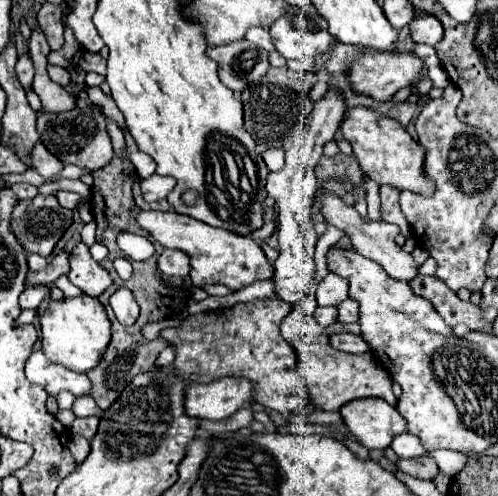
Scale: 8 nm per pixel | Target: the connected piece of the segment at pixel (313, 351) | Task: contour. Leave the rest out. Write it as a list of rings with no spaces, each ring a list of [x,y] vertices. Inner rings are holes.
[[[304,296],[304,300],[296,302],[292,306],[292,312],[282,322],[282,336],[288,340],[298,354],[298,374],[304,378],[310,400],[322,408],[336,412],[342,404],[356,400],[356,398],[384,398],[390,404],[396,404],[396,398],[392,394],[392,378],[388,376],[386,368],[376,360],[372,352],[366,352],[362,356],[346,354],[340,350],[334,350],[324,334],[324,328],[316,324],[314,320],[316,300],[314,296]]]

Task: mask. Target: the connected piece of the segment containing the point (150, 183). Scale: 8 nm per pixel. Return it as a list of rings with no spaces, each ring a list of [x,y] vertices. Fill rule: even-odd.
[[[152,174],[150,178],[142,180],[142,198],[144,198],[146,202],[164,200],[174,186],[176,186],[176,180],[174,180],[174,178]]]

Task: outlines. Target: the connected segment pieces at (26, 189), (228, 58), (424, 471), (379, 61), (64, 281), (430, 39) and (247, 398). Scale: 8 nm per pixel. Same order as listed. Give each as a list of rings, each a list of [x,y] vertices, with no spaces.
[[[18,182],[14,186],[10,186],[10,190],[18,196],[18,200],[26,200],[26,198],[34,198],[38,194],[38,188],[26,182]]]
[[[238,40],[226,46],[210,46],[206,54],[218,62],[218,74],[222,84],[234,92],[242,92],[248,84],[260,80],[268,68],[268,52],[256,48],[248,40]]]
[[[418,456],[418,458],[408,458],[408,460],[398,460],[398,470],[404,474],[410,474],[420,480],[434,480],[438,476],[438,464],[434,462],[432,456]]]
[[[370,50],[364,56],[360,56],[360,60],[352,66],[350,84],[358,94],[364,94],[364,96],[370,96],[376,100],[390,100],[400,88],[416,84],[424,74],[426,74],[424,60],[412,52],[398,52],[398,50],[376,52],[376,50]]]
[[[60,276],[60,278],[54,282],[54,286],[58,286],[58,288],[64,292],[64,298],[72,298],[72,296],[82,294],[82,290],[80,290],[78,286],[74,286],[66,276]]]
[[[424,14],[410,22],[410,34],[412,34],[414,42],[434,46],[442,38],[442,24],[440,24],[440,20],[436,20],[436,16]]]
[[[224,378],[210,384],[190,384],[186,412],[196,418],[222,422],[254,402],[254,382],[248,378]]]

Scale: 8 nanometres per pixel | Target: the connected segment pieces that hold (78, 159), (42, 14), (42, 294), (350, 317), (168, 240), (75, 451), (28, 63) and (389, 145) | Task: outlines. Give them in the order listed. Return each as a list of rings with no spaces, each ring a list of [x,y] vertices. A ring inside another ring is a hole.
[[[76,106],[70,112],[44,112],[40,110],[36,120],[36,130],[40,134],[40,142],[64,164],[76,164],[84,170],[104,168],[112,160],[112,144],[106,132],[106,118],[100,112],[94,112],[86,106]]]
[[[50,2],[42,4],[38,10],[38,24],[50,44],[52,50],[58,50],[64,46],[64,36],[62,36],[62,8],[54,6]]]
[[[26,286],[20,294],[20,306],[22,308],[38,308],[38,304],[50,294],[50,286]]]
[[[346,298],[340,306],[338,306],[338,320],[340,322],[356,322],[358,320],[358,302],[354,298]]]
[[[144,210],[138,216],[138,224],[148,230],[164,248],[178,248],[190,256],[190,276],[194,286],[224,284],[232,290],[240,290],[254,280],[270,278],[274,274],[274,268],[264,256],[262,248],[250,236],[240,236],[224,228],[214,228],[210,224],[176,212]]]
[[[74,434],[74,436],[70,438],[70,442],[68,442],[68,448],[70,448],[74,460],[80,464],[80,462],[84,462],[84,458],[90,454],[90,440]]]
[[[28,52],[18,58],[16,74],[18,74],[18,80],[22,82],[22,86],[28,90],[32,86],[32,78],[34,78],[34,64],[32,64],[32,58]]]
[[[354,106],[346,108],[340,132],[352,144],[354,156],[358,158],[362,172],[374,182],[390,184],[398,190],[412,190],[422,196],[432,194],[432,182],[426,180],[422,174],[424,150],[418,142],[414,142],[414,138],[402,128],[398,120],[392,120],[390,116],[368,106]]]

